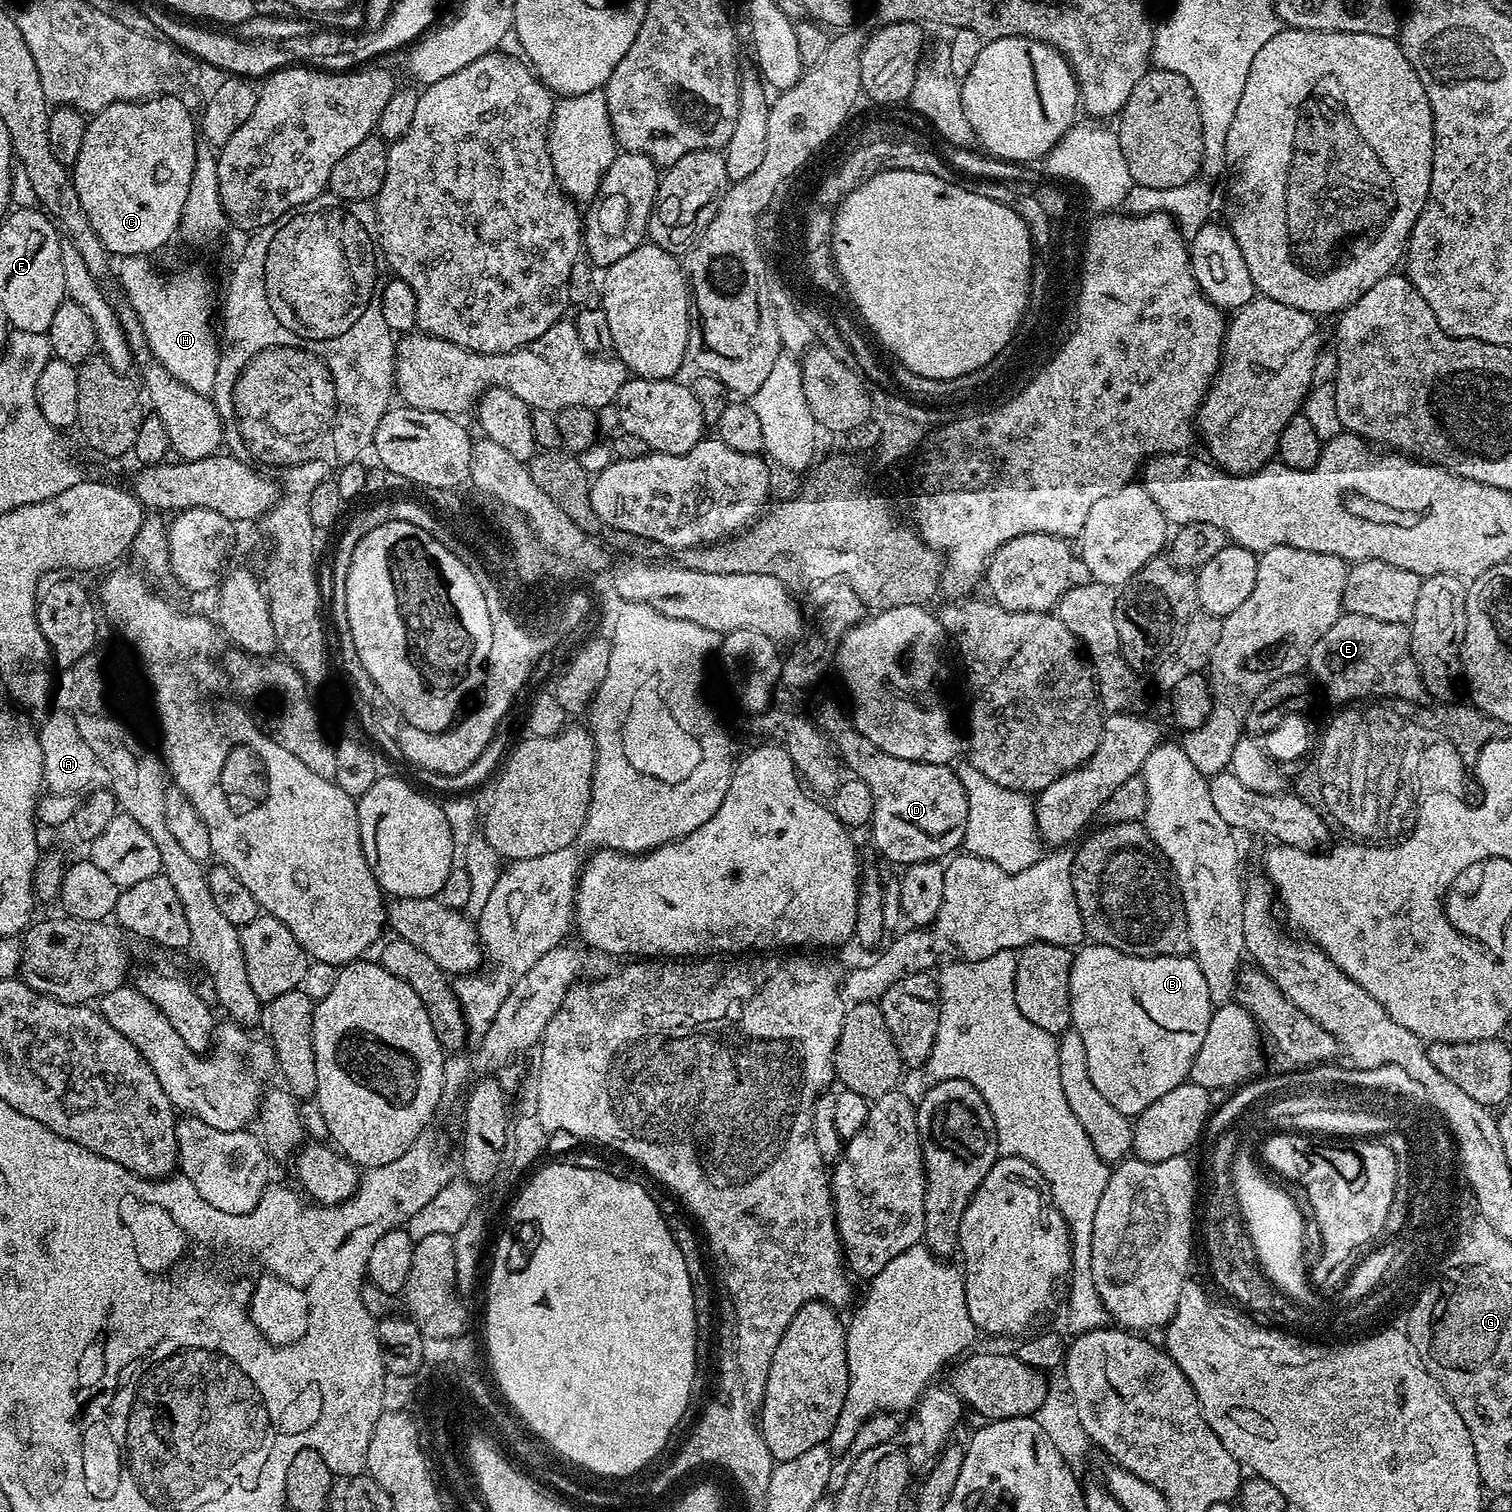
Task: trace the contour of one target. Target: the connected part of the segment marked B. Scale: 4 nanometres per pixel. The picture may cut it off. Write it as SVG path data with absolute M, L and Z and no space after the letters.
M1085 943L1072 958L1068 997L1072 1007L1072 1028L1078 1034L1082 1034L1082 1042L1086 1046L1086 1066L1090 1066L1090 1082L1094 1082L1094 1090L1099 1090L1102 1098L1106 1098L1106 1102L1110 1102L1114 1110L1118 1110L1126 1117L1135 1118L1142 1110L1146 1110L1146 1106L1150 1106L1150 1102L1158 1102L1162 1094L1170 1094L1170 1090L1174 1090L1191 1077L1192 1063L1202 1046L1202 1038L1206 1038L1206 1030L1210 1026L1210 1018L1214 1011L1210 990L1206 986L1206 978L1202 978L1202 970L1191 955L1131 956L1105 944Z

